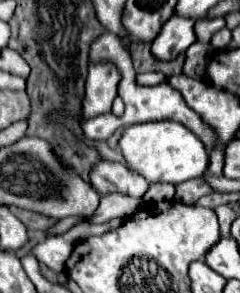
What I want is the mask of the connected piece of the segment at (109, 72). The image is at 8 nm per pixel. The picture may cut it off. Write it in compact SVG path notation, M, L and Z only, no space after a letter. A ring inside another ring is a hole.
M99 62L89 66L87 78L87 96L83 100L83 116L93 118L99 114L111 112L111 104L117 96L117 84L121 76L115 64Z

